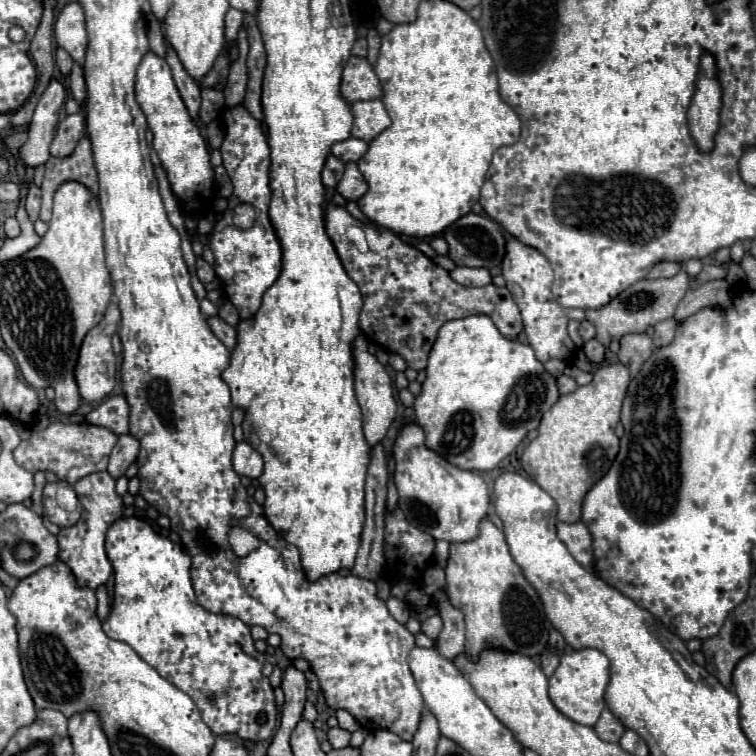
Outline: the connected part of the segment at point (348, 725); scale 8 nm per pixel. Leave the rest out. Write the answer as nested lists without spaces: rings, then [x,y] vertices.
[[[339,709],[335,715],[337,715],[337,719],[339,719],[339,727],[341,727],[341,729],[347,729],[347,731],[351,731],[351,733],[359,729],[359,723],[357,723],[357,719],[355,719],[355,717],[353,717],[349,711],[343,711],[343,709]]]

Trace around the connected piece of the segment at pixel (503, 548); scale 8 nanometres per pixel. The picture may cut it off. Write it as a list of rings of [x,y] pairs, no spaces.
[[[487,517],[479,523],[479,535],[473,541],[451,543],[445,567],[445,593],[453,607],[461,609],[467,625],[467,651],[477,657],[479,651],[491,643],[507,651],[517,651],[529,657],[539,655],[549,637],[551,623],[545,617],[543,603],[525,579],[521,567],[513,561],[503,531]]]

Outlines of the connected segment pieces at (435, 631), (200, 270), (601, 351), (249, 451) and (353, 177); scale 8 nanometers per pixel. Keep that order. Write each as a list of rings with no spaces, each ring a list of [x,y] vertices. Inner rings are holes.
[[[435,615],[435,617],[429,617],[423,625],[421,625],[421,631],[427,635],[427,637],[431,637],[431,639],[437,639],[439,637],[439,633],[441,633],[441,629],[443,629],[443,623],[441,623],[441,619]]]
[[[197,257],[195,267],[197,267],[197,277],[199,277],[201,283],[211,283],[211,281],[215,279],[215,271],[213,271],[213,267],[211,267],[209,263],[205,263],[201,257]]]
[[[589,339],[587,343],[583,343],[581,351],[587,355],[587,359],[591,363],[601,363],[603,361],[603,355],[605,355],[605,347],[597,339]]]
[[[243,441],[243,443],[237,443],[233,451],[233,467],[239,475],[257,479],[263,473],[263,457],[259,451],[255,451],[251,445]]]
[[[347,163],[343,179],[337,183],[337,191],[345,199],[351,199],[351,201],[357,201],[357,199],[361,199],[367,193],[367,183],[365,183],[365,179],[359,173],[355,163]]]

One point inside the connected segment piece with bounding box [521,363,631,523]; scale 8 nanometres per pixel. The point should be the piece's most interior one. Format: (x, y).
(574, 448)

